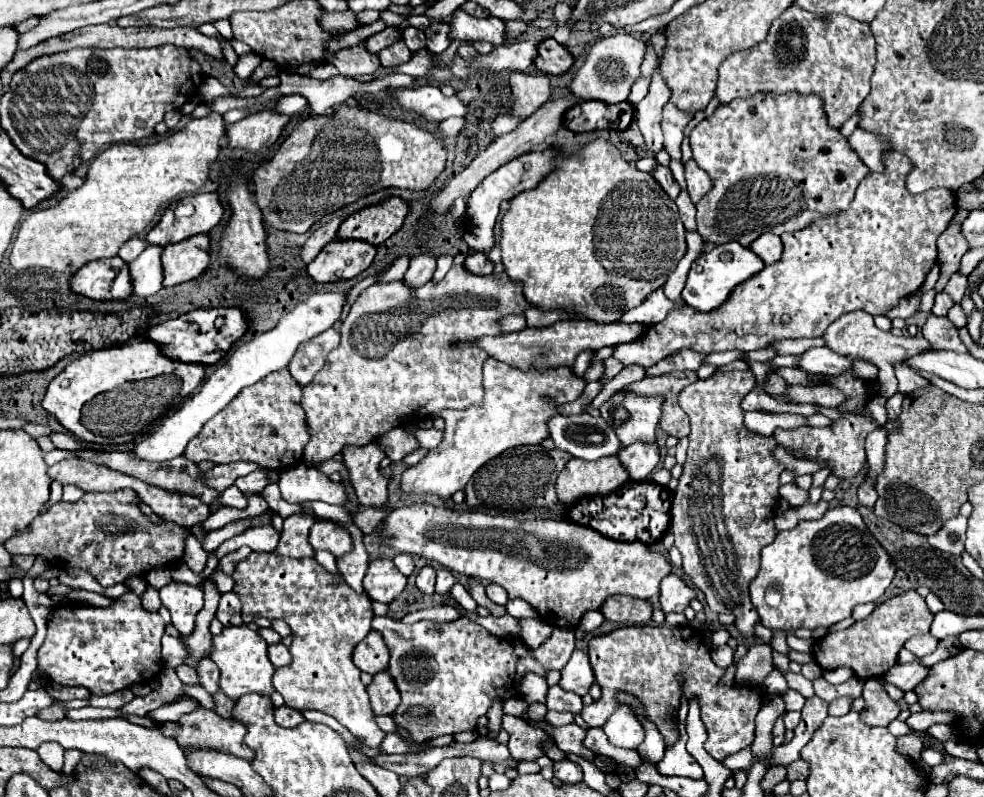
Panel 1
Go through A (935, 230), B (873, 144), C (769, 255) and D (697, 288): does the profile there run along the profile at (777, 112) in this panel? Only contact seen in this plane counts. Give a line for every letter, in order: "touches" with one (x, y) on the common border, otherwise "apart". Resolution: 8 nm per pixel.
A: touches (832, 215)
B: touches (857, 155)
C: touches (762, 234)
D: touches (727, 242)

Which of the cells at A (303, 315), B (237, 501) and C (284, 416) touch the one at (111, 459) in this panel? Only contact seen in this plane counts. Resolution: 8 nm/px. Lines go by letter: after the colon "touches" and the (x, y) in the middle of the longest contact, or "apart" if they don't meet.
A: touches (151, 462)
B: touches (216, 500)
C: touches (188, 459)

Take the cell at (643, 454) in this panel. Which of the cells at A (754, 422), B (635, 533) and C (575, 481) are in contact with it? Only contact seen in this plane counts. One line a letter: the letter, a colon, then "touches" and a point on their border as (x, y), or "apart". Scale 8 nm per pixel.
A: apart
B: touches (638, 481)
C: touches (623, 466)

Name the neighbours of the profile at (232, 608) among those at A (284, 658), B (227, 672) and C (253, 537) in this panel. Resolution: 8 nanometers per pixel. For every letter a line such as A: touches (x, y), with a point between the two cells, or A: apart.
A: apart
B: touches (234, 625)
C: apart

